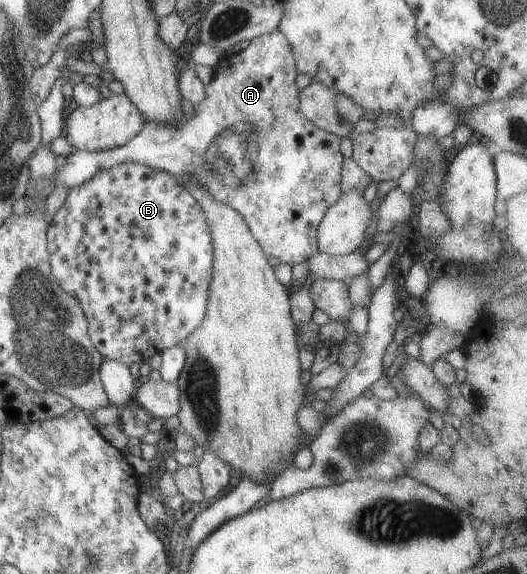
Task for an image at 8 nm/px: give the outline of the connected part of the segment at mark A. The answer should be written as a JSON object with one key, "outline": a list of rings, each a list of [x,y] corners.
{"outline":[[[278,29],[268,35],[254,37],[248,47],[238,53],[227,54],[214,70],[211,82],[205,85],[204,99],[194,105],[194,117],[185,116],[184,119],[176,119],[174,123],[156,123],[144,118],[140,133],[124,147],[97,152],[73,150],[71,155],[66,156],[66,164],[54,171],[52,185],[44,189],[34,187],[34,191],[25,193],[25,201],[42,201],[58,185],[69,191],[92,179],[97,171],[104,171],[126,161],[136,161],[154,170],[168,172],[179,180],[194,177],[200,187],[208,191],[208,195],[220,203],[226,203],[244,217],[246,225],[267,257],[272,255],[291,266],[310,259],[319,252],[318,226],[328,207],[332,207],[342,194],[341,138],[316,127],[300,111],[300,91],[296,87],[296,76],[299,73],[294,53],[288,39]]]}

